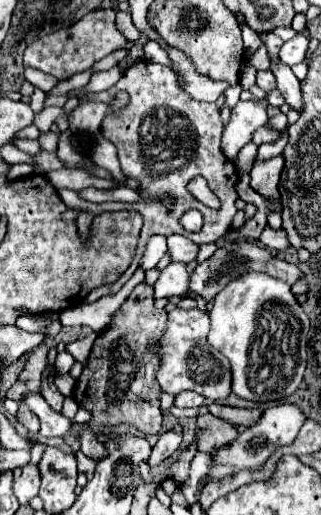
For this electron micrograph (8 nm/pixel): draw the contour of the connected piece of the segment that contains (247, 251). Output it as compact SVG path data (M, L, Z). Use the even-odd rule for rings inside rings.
M237 241L237 243L229 243L229 245L219 247L207 261L203 261L201 265L197 265L197 267L193 269L191 281L189 281L189 283L191 283L191 291L193 291L195 295L201 295L205 301L209 301L209 299L213 299L213 295L217 295L231 279L235 279L237 275L243 275L245 271L267 273L267 275L271 275L271 277L275 277L275 279L281 279L281 281L285 281L285 283L289 283L289 285L297 283L297 281L303 277L303 273L301 273L301 269L299 269L297 265L291 265L291 263L279 259L277 255L269 253L265 247L259 247L259 245L255 245L255 243L247 243L247 241Z

